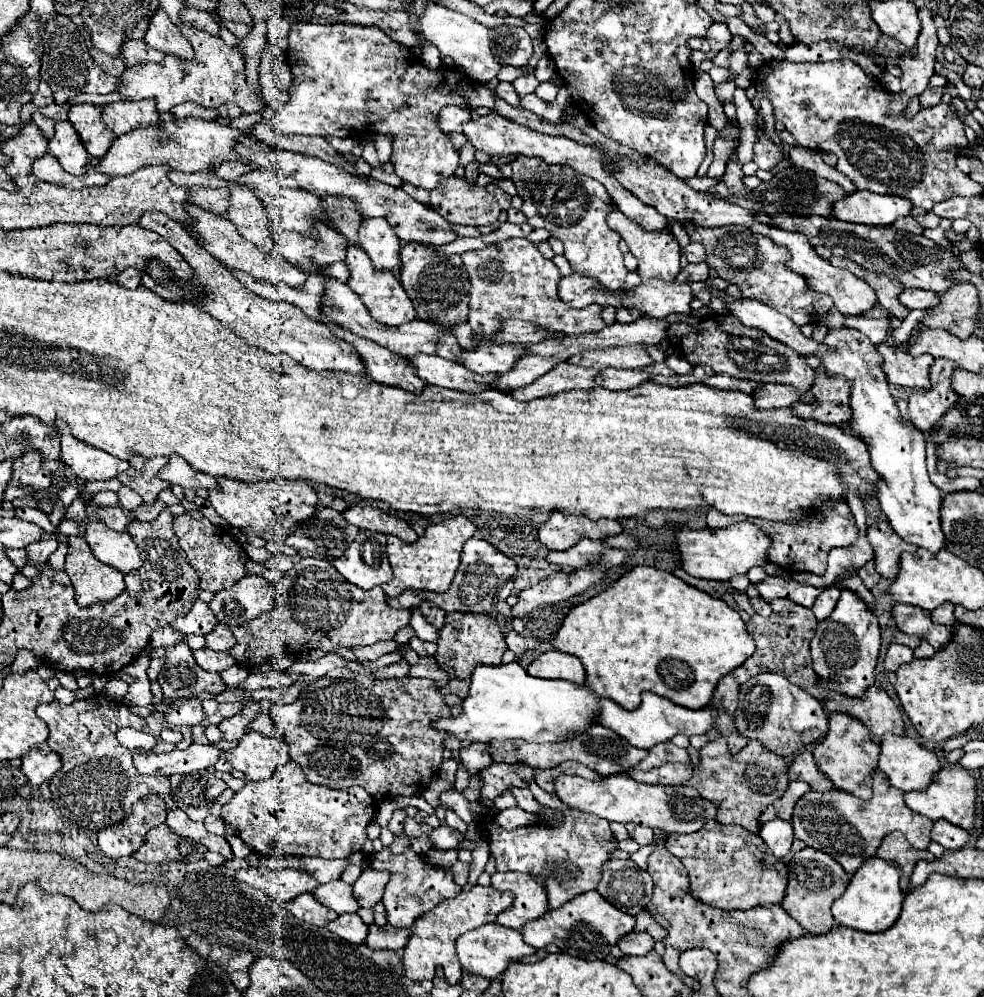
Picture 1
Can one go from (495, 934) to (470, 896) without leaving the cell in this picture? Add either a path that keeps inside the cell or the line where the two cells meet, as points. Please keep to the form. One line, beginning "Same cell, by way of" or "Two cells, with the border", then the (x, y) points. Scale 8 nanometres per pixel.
Two cells, with the border (463, 969), (456, 950), (458, 938), (470, 930), (475, 930), (484, 924), (496, 921)

